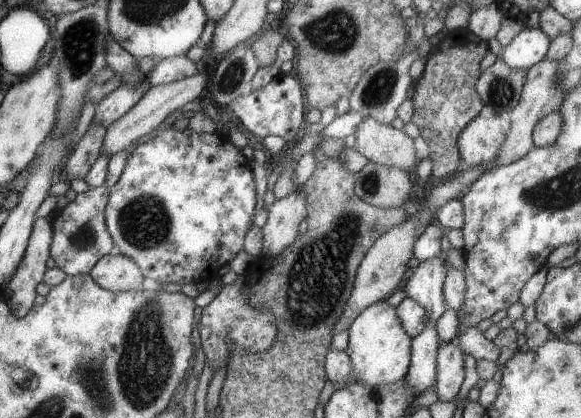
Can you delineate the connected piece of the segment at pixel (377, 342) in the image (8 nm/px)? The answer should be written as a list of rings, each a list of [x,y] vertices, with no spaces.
[[[386,299],[374,301],[363,309],[350,323],[346,355],[350,357],[350,377],[356,383],[364,385],[388,385],[405,377],[410,367],[410,341],[408,333],[400,327],[396,319],[394,305],[388,305]]]

